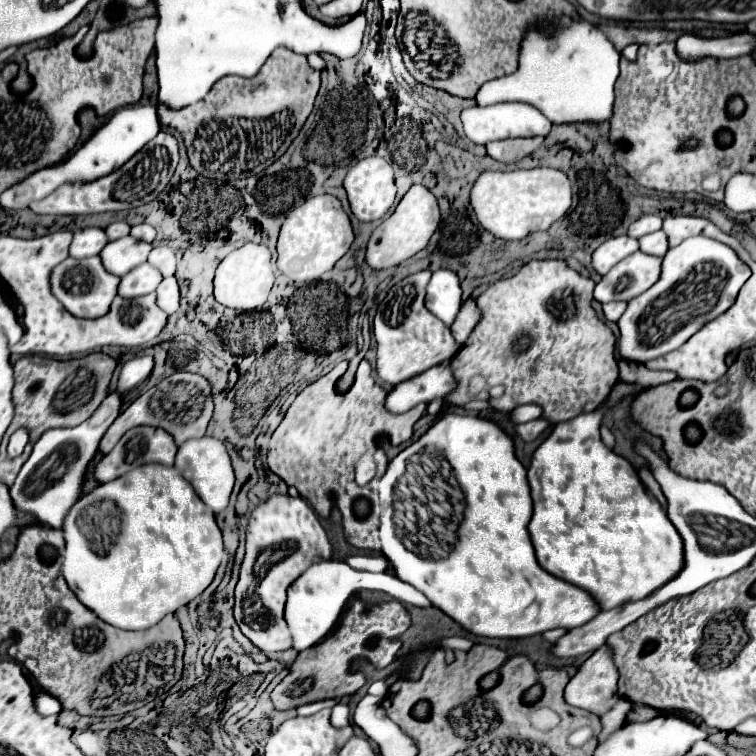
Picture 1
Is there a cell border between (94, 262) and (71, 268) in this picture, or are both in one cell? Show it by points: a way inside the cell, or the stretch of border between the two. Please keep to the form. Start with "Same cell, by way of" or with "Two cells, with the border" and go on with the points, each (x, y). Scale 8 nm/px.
Same cell, by way of (82, 267)

